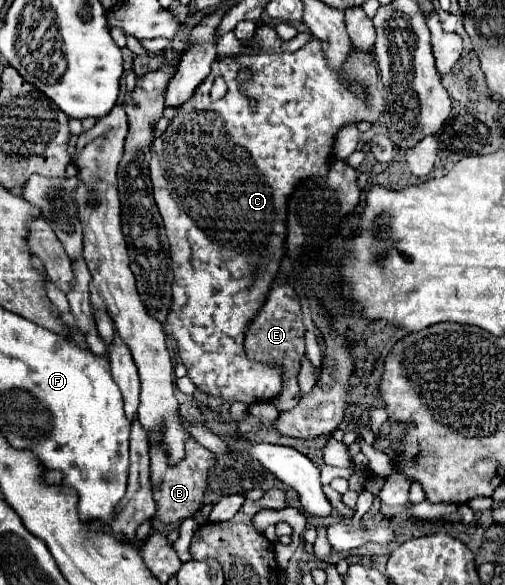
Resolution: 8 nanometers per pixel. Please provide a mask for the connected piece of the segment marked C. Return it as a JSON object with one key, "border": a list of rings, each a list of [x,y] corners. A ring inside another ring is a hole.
{"border":[[[313,37],[305,47],[297,49],[295,53],[243,53],[243,55],[231,55],[231,57],[223,57],[223,59],[215,59],[211,65],[211,73],[207,75],[207,81],[203,81],[203,85],[199,85],[199,89],[195,89],[191,101],[185,101],[183,105],[179,105],[179,109],[175,109],[175,117],[171,119],[169,127],[161,133],[159,139],[155,139],[155,159],[159,161],[163,171],[151,171],[151,181],[153,181],[153,195],[155,195],[155,203],[161,211],[163,217],[163,227],[167,231],[167,239],[171,245],[171,263],[173,263],[173,309],[171,315],[167,317],[165,323],[165,333],[171,335],[177,345],[179,345],[179,355],[183,359],[183,365],[187,367],[187,375],[193,379],[193,383],[209,393],[209,395],[221,395],[227,401],[241,401],[245,405],[253,405],[257,401],[269,401],[273,399],[279,391],[281,391],[281,373],[277,367],[267,367],[261,363],[253,363],[247,359],[245,351],[243,351],[243,337],[245,337],[245,327],[249,325],[249,321],[257,315],[257,309],[263,305],[263,295],[269,291],[271,281],[275,279],[277,271],[279,271],[279,263],[283,259],[283,243],[285,243],[285,215],[287,215],[287,197],[289,193],[295,189],[295,185],[305,179],[305,177],[313,177],[313,175],[325,175],[327,173],[327,163],[333,157],[331,145],[335,139],[337,129],[341,129],[343,125],[349,123],[359,123],[359,121],[371,121],[375,123],[381,113],[383,113],[383,93],[379,89],[379,71],[377,71],[377,61],[373,57],[373,51],[351,51],[349,57],[345,59],[345,63],[341,65],[341,71],[335,71],[329,67],[329,61],[323,53],[323,43]],[[241,67],[249,67],[253,71],[253,79],[251,83],[237,85],[237,71]],[[223,75],[225,83],[227,83],[227,95],[221,97],[221,101],[213,103],[209,101],[209,91],[211,85],[215,81],[215,77]],[[349,85],[359,85],[359,89],[363,91],[363,95],[357,95],[355,91],[349,89]],[[249,99],[257,101],[257,109],[255,113],[249,109]]]}

